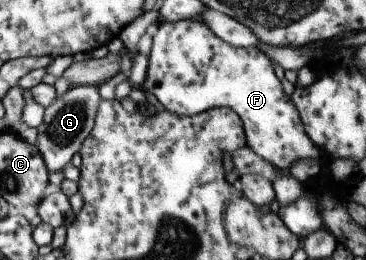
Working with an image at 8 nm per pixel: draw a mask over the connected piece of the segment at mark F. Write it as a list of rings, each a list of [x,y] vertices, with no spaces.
[[[180,20],[180,21],[161,21],[152,30],[152,47],[150,50],[150,55],[148,59],[148,68],[146,71],[146,78],[141,85],[143,90],[148,92],[152,92],[154,96],[158,97],[158,100],[167,108],[168,111],[172,111],[176,113],[178,116],[187,116],[191,117],[194,115],[200,115],[201,112],[210,111],[214,108],[218,107],[226,107],[230,108],[240,118],[240,122],[242,122],[242,130],[244,130],[245,136],[245,145],[262,158],[266,162],[270,163],[273,167],[278,169],[287,170],[289,166],[299,159],[312,160],[320,164],[322,159],[324,159],[323,153],[320,149],[311,142],[310,138],[306,136],[306,132],[304,132],[304,128],[302,126],[302,122],[300,122],[300,118],[298,116],[298,112],[296,112],[296,108],[294,108],[294,104],[292,104],[289,97],[284,94],[283,88],[281,87],[281,82],[274,75],[274,71],[272,71],[272,66],[270,60],[258,50],[256,47],[250,48],[238,48],[234,47],[231,44],[226,44],[226,41],[223,41],[221,37],[214,36],[213,31],[205,25],[202,21],[198,20]]]

